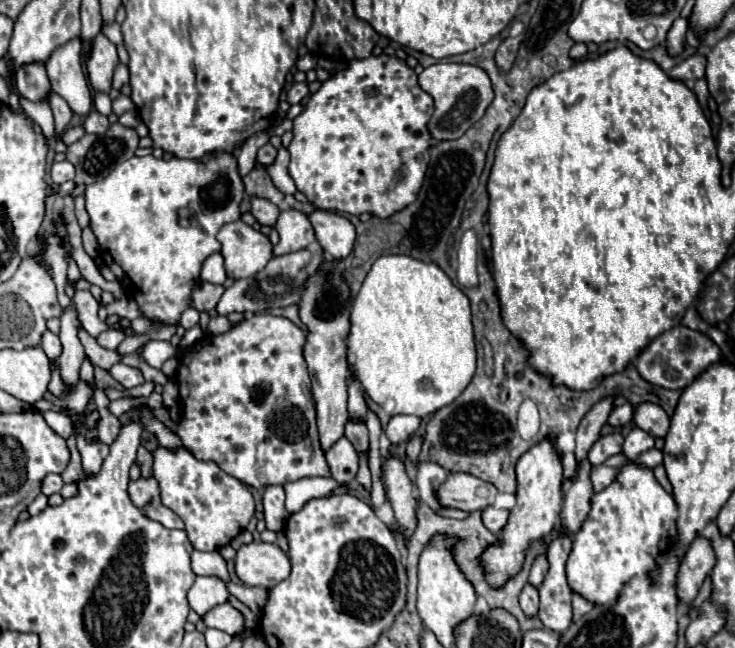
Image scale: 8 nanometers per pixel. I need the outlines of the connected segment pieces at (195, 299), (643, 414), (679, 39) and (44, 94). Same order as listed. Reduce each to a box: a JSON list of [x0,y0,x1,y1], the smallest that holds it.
[[190,281,224,311],[634,401,670,437],[666,19,688,55],[16,63,50,101]]

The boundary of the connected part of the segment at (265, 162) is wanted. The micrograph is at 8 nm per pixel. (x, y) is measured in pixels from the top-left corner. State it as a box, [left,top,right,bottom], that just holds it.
[256,143,276,167]

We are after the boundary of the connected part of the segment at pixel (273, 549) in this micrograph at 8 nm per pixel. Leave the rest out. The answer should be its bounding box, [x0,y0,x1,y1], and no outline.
[236,541,290,589]

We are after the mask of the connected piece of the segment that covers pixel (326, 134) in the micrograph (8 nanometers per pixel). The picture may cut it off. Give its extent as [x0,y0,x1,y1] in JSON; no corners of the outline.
[288,55,432,217]

